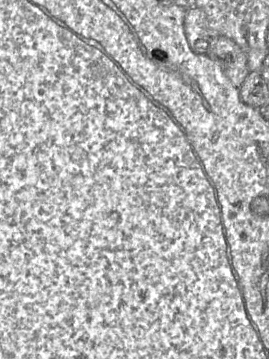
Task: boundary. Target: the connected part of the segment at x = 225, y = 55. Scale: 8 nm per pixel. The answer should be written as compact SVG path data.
M219 36L210 45L208 55L214 60L235 87L239 89L249 74L247 57L232 39Z

